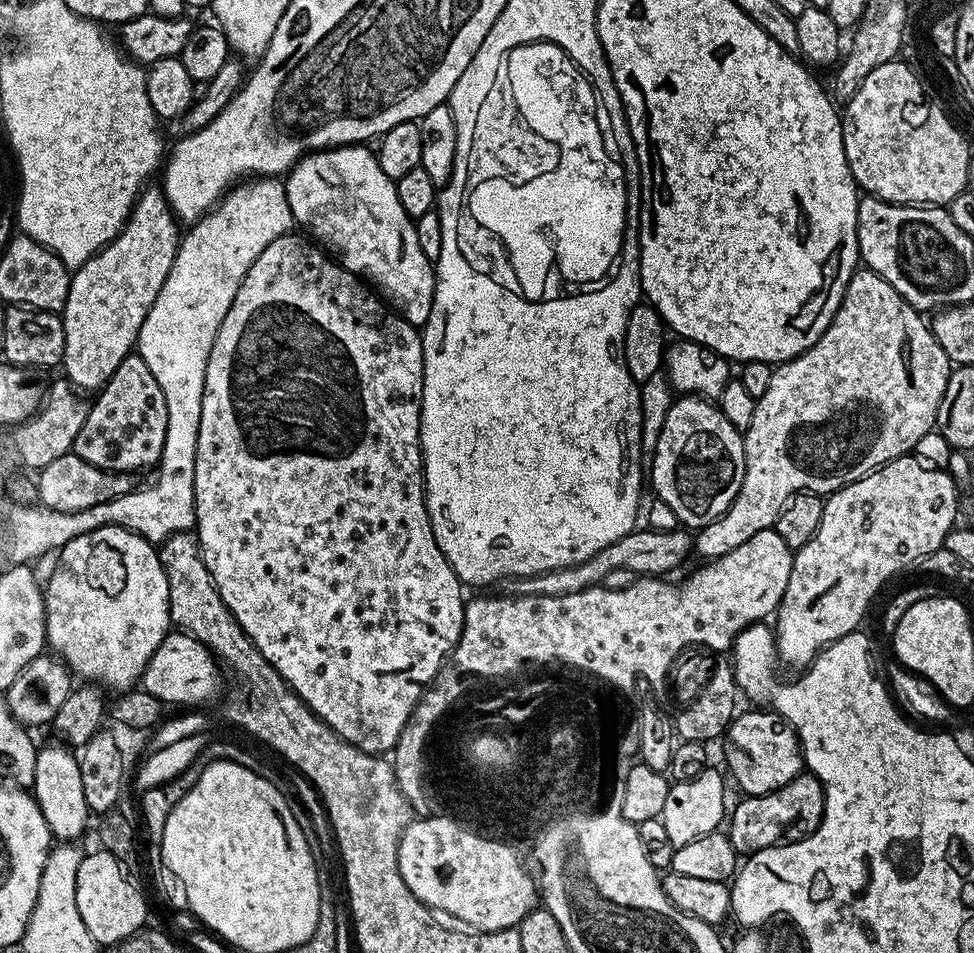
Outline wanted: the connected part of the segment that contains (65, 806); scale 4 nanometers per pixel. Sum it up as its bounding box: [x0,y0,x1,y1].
[32,743,90,842]

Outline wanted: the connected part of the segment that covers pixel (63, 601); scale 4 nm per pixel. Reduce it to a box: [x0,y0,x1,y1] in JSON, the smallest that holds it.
[43,524,170,689]

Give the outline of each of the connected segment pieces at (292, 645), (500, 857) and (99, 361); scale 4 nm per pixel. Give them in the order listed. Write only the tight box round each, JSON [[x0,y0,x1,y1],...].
[[194,234,466,754],[398,814,538,932],[62,186,182,394]]

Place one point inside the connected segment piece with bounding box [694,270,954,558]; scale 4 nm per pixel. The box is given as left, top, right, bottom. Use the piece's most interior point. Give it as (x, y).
(869, 389)

